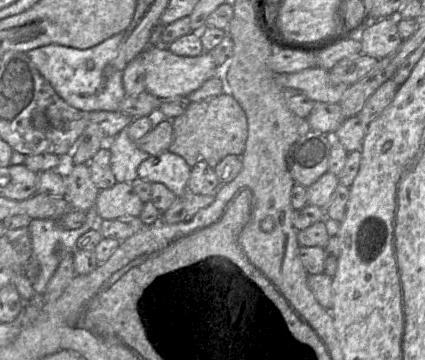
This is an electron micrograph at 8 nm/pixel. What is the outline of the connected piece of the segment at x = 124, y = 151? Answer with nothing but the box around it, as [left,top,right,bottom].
[106,129,150,182]

